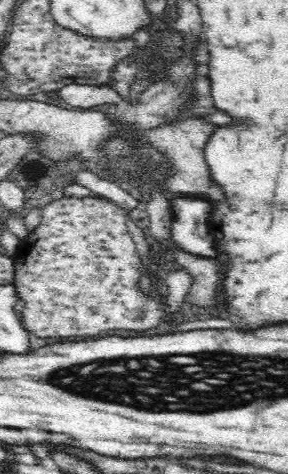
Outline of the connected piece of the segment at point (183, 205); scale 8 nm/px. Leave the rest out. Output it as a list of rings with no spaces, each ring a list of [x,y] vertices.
[[[178,197],[169,203],[172,241],[187,252],[215,257],[218,243],[209,232],[209,214],[213,204],[199,197]]]

